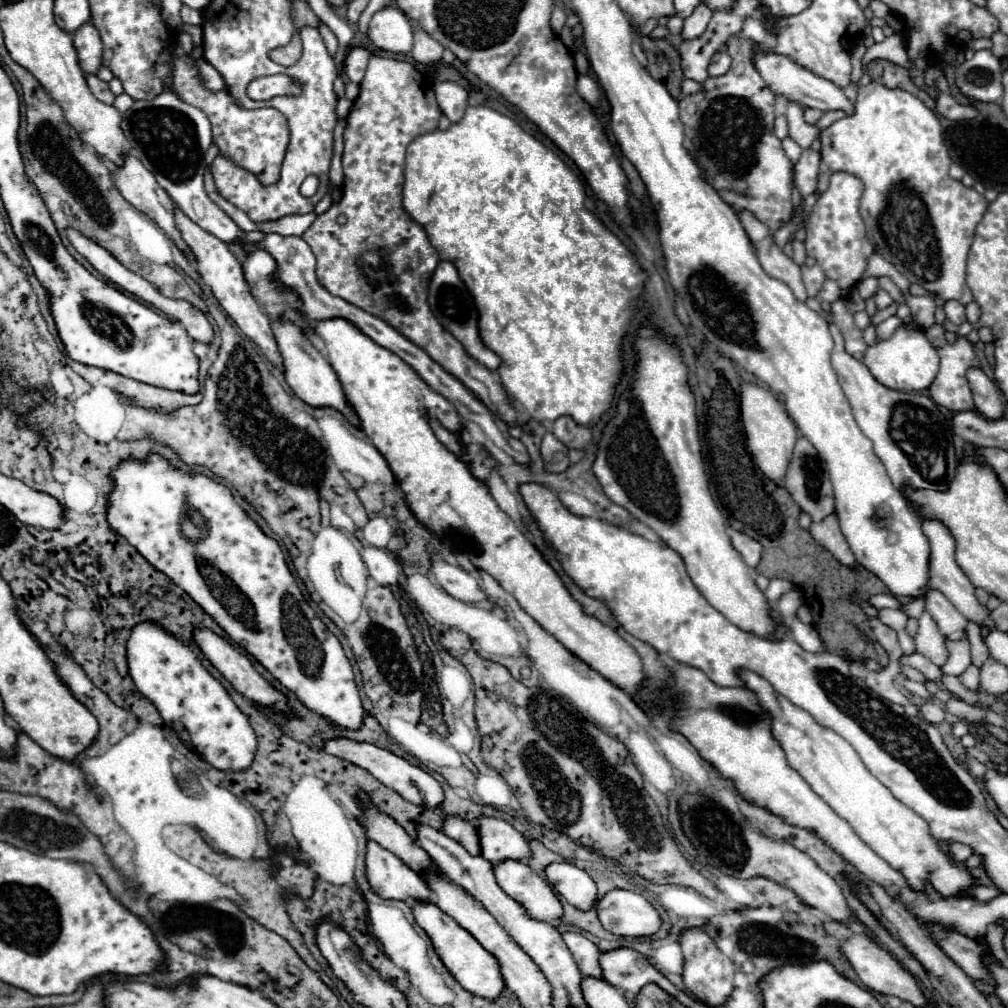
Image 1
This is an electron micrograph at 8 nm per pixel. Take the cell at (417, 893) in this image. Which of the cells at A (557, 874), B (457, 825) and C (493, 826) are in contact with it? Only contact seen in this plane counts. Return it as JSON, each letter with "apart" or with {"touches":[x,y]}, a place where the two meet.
{"A":"apart","B":"apart","C":"apart"}

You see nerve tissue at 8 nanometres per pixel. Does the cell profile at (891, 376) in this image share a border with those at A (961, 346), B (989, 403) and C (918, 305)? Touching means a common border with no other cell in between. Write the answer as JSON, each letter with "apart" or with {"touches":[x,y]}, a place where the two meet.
{"A":{"touches":[938,358]},"B":"apart","C":{"touches":[918,325]}}

